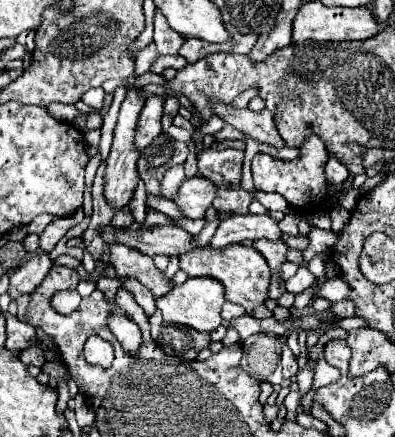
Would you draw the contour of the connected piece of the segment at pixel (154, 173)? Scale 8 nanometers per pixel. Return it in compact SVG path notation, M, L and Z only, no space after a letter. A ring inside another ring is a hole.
M161 132L147 148L143 148L139 156L137 172L139 178L145 182L147 192L159 194L159 182L165 170L177 164L185 164L187 154L189 154L187 144L173 140L167 132ZM147 178L153 182L147 182Z

